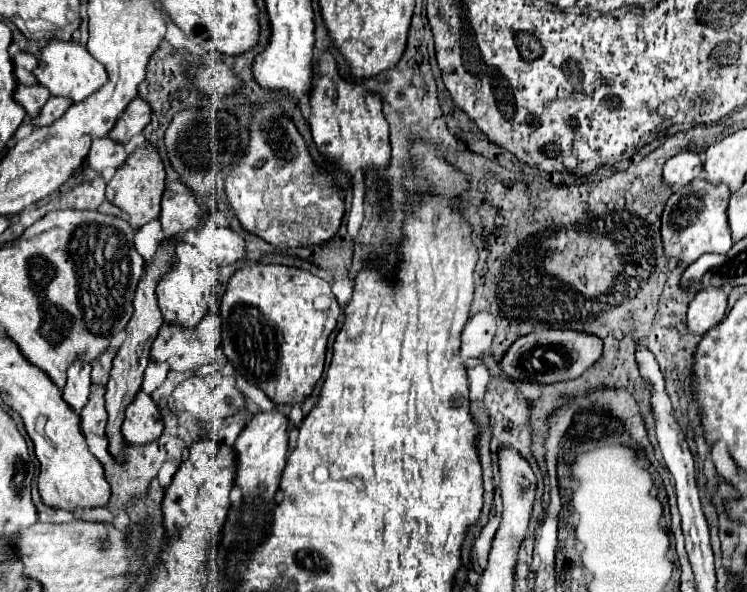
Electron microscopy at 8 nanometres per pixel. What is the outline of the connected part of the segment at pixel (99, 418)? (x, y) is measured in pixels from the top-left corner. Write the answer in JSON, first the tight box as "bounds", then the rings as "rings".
{"bounds":[80,386,106,438],"rings":[[[92,386],[92,394],[88,404],[84,406],[84,410],[80,412],[80,420],[82,420],[82,432],[88,434],[96,434],[104,438],[104,428],[106,428],[106,408],[104,408],[104,392],[100,390],[100,386]]]}

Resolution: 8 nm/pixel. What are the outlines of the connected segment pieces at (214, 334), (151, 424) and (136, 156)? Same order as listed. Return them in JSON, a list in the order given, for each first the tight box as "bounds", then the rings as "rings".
[{"bounds":[152,310,220,372],"rings":[[[214,310],[208,312],[194,328],[184,328],[180,324],[164,322],[160,326],[156,342],[152,344],[152,360],[164,360],[170,364],[170,370],[176,372],[186,372],[186,370],[198,372],[202,366],[214,362],[218,346],[220,346],[220,314]]]},{"bounds":[122,392,164,446],"rings":[[[140,392],[134,402],[126,410],[126,418],[122,424],[122,436],[128,444],[140,446],[160,438],[164,430],[160,410],[154,406],[154,400]]]},{"bounds":[106,142,166,228],"rings":[[[144,142],[128,156],[126,164],[120,170],[116,170],[116,174],[108,182],[106,200],[122,208],[130,216],[128,222],[132,224],[132,228],[140,228],[148,220],[158,216],[164,190],[166,190],[166,172],[164,172],[164,164],[158,154],[158,148],[152,146],[150,142]]]}]

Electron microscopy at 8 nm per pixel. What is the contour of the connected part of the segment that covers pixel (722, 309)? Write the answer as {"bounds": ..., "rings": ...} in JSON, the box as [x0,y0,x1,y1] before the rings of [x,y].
{"bounds":[688,286,728,334],"rings":[[[706,286],[698,290],[688,308],[688,330],[694,334],[706,334],[726,314],[728,296],[722,288]]]}

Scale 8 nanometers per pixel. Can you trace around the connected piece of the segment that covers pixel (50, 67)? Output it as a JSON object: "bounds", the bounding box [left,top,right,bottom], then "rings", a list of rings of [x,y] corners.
{"bounds":[34,40,108,104],"rings":[[[50,40],[50,44],[42,48],[42,56],[34,70],[34,76],[40,86],[50,90],[50,96],[70,98],[72,104],[84,102],[88,96],[92,96],[100,86],[108,82],[104,66],[88,54],[86,46],[74,42],[60,42],[60,40]]]}

